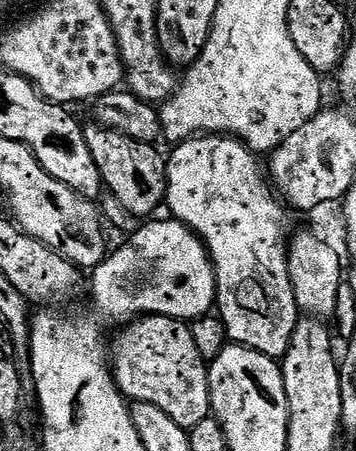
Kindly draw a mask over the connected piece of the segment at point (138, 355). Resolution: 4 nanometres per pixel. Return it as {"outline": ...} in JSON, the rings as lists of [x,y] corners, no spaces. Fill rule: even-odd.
{"outline":[[[144,316],[132,320],[109,345],[109,368],[124,398],[160,409],[188,431],[208,420],[207,365],[199,358],[195,337],[182,321],[171,317]]]}

